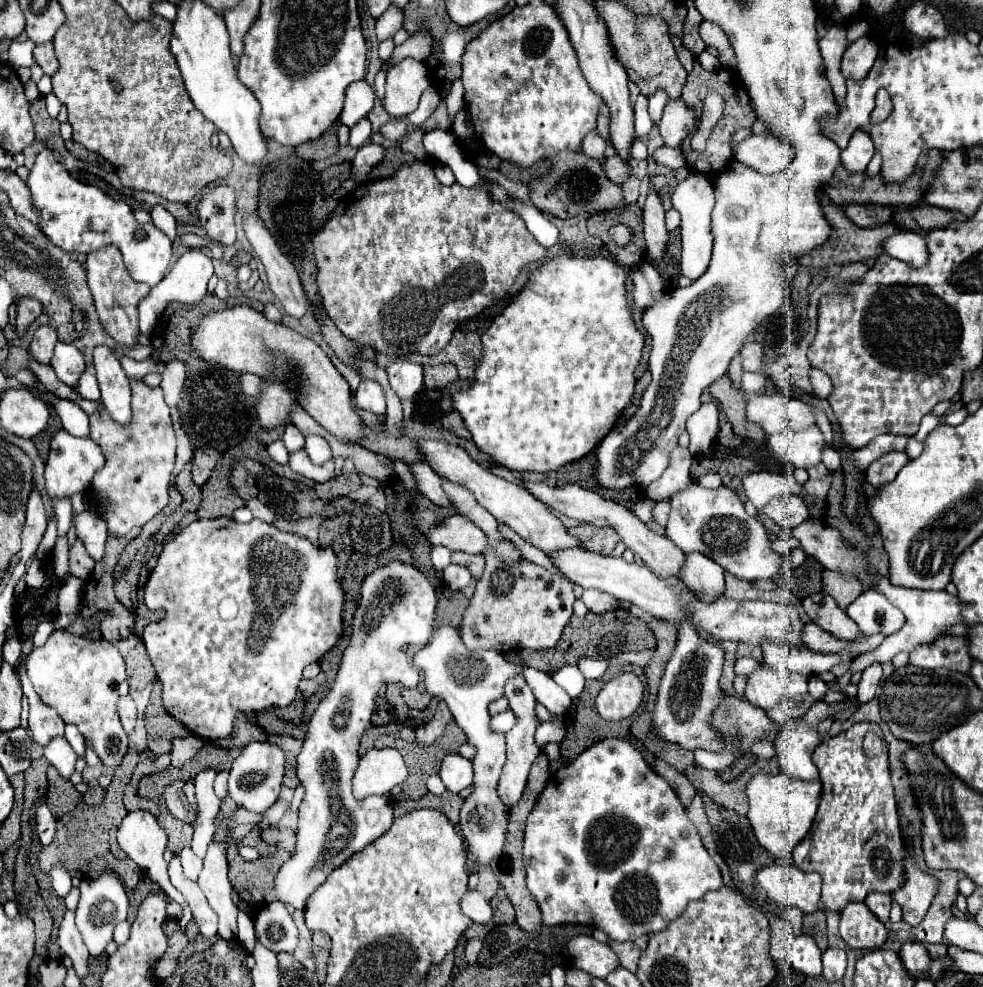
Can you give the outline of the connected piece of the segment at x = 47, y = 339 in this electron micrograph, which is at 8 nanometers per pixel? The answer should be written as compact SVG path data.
M41 325L29 345L29 355L31 359L35 359L37 363L49 365L51 357L53 357L53 347L57 343L57 331L51 325Z

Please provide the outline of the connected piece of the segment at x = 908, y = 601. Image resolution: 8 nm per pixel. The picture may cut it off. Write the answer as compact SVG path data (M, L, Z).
M885 575L885 579L879 579L879 583L873 587L877 591L881 591L883 595L887 595L887 599L891 599L891 603L895 603L903 615L905 615L905 625L895 633L889 635L879 649L867 653L865 657L861 657L859 661L851 663L850 670L843 676L838 678L838 684L841 688L845 688L850 683L850 678L855 671L863 671L865 667L873 665L873 663L885 663L891 661L899 651L911 653L915 647L923 645L923 643L933 643L939 635L943 635L943 629L961 623L961 609L963 605L959 603L959 599L955 595L949 595L947 591L915 591L915 589L905 589L905 587L895 587L889 583L889 577Z

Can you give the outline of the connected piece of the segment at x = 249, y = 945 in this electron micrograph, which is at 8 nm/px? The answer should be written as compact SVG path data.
M239 913L239 941L247 949L247 953L253 953L255 949L255 931L253 931L253 921L247 913Z

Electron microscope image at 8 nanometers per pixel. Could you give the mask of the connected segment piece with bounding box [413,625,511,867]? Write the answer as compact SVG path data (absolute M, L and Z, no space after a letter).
M451 625L437 627L429 645L415 653L415 665L425 675L425 689L431 697L443 699L451 709L457 725L467 735L469 743L477 747L477 755L473 757L473 771L475 771L475 791L465 799L461 807L461 833L465 837L465 845L471 853L471 859L477 865L489 865L495 855L501 853L505 845L507 833L507 807L501 803L497 795L497 783L507 759L505 755L505 737L501 733L493 733L489 727L489 711L487 705L493 699L503 697L503 683L507 675L511 675L511 667L507 667L503 653L481 649L477 653L467 651L463 647L459 629Z

